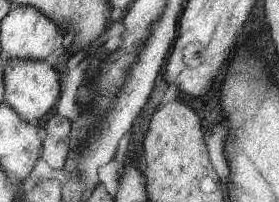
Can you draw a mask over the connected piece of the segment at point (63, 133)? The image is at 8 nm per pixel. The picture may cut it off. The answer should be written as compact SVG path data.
M53 114L45 122L43 130L46 131L46 137L42 159L55 170L61 170L67 164L67 156L72 151L71 129L69 120L59 114Z

